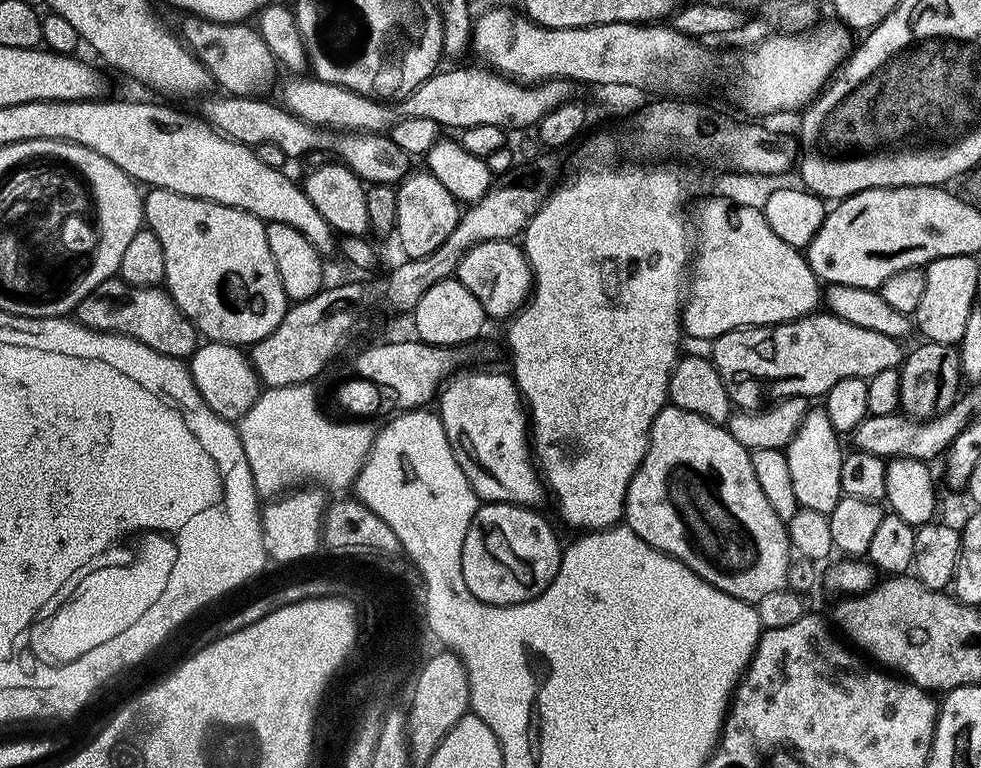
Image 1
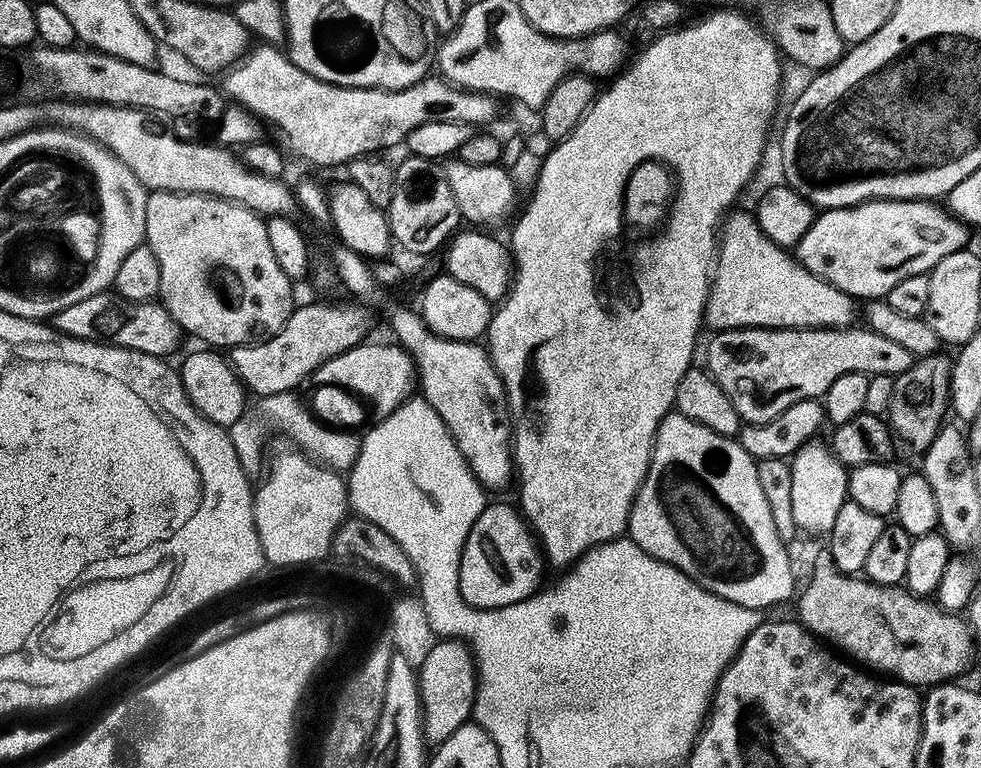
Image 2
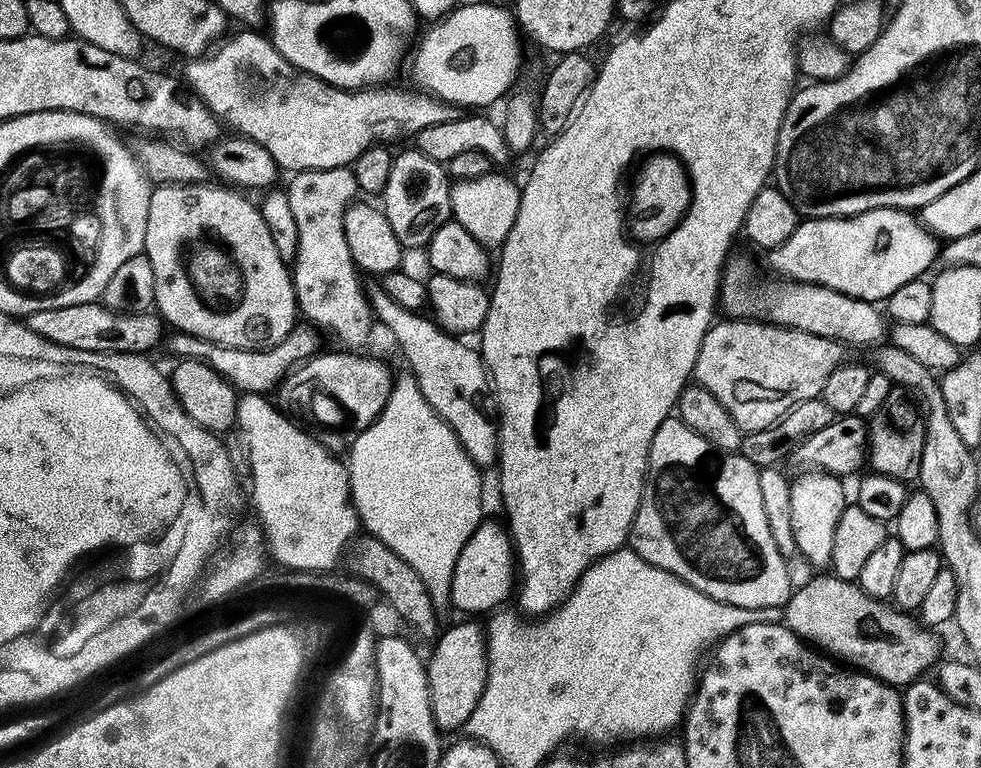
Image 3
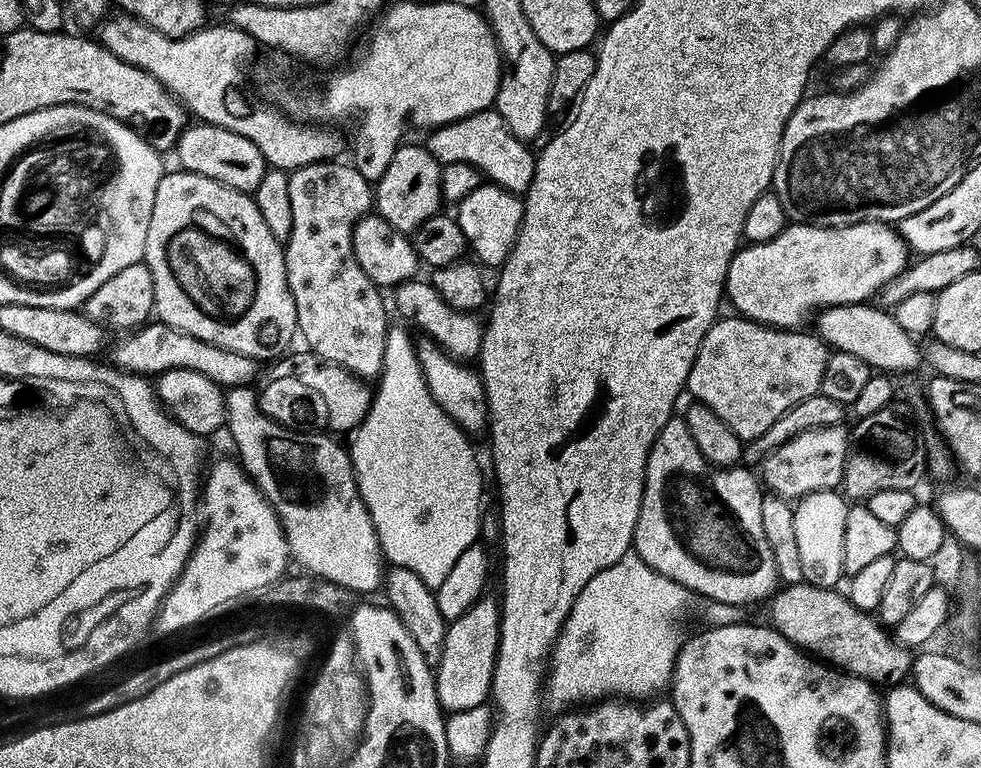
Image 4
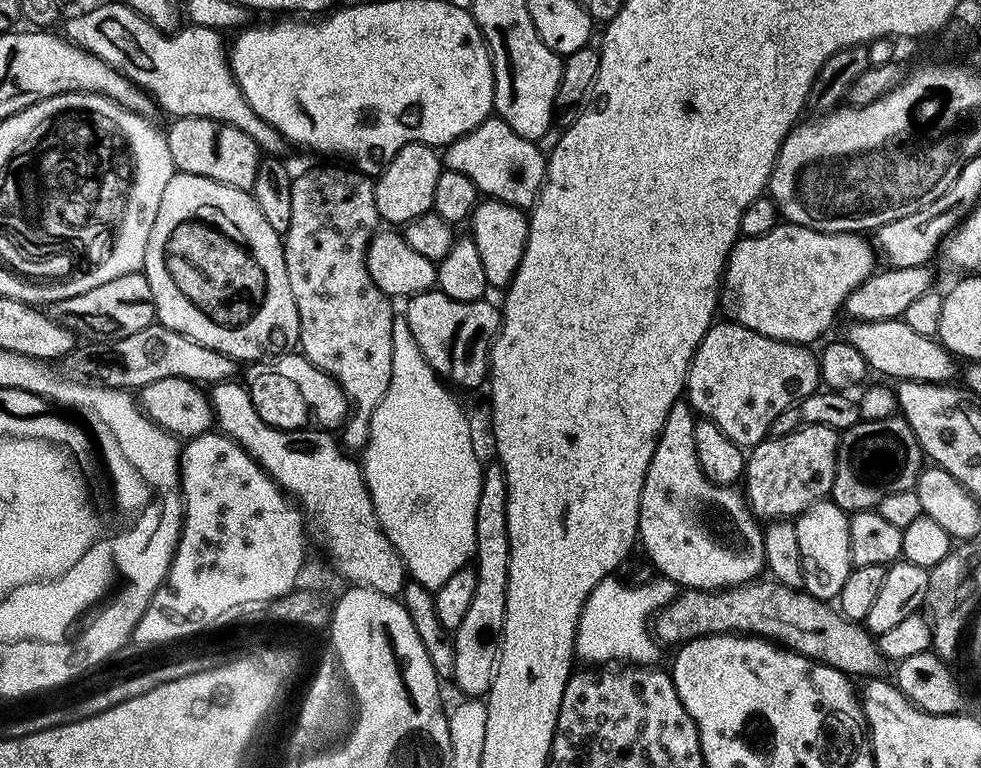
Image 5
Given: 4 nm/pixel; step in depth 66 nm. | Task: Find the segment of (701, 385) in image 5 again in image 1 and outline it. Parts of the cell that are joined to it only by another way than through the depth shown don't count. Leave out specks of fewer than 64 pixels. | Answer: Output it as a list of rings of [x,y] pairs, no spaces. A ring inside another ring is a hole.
[[[817,310],[811,316],[803,316],[797,320],[787,320],[785,324],[769,324],[767,326],[757,326],[754,328],[736,328],[732,332],[722,334],[717,340],[711,341],[710,359],[713,366],[718,370],[718,374],[723,378],[724,385],[728,391],[728,396],[732,399],[733,405],[740,410],[748,410],[753,407],[752,396],[748,393],[748,376],[753,376],[754,379],[760,380],[760,384],[764,388],[768,388],[768,392],[772,398],[787,398],[790,396],[806,396],[809,398],[823,397],[824,393],[830,390],[830,386],[834,386],[834,382],[842,382],[842,378],[867,378],[874,372],[882,370],[890,370],[891,368],[899,369],[905,355],[905,349],[902,347],[901,341],[891,340],[886,334],[878,334],[878,330],[862,330],[862,326],[854,326],[854,322],[846,322],[842,318],[833,316],[827,310]]]

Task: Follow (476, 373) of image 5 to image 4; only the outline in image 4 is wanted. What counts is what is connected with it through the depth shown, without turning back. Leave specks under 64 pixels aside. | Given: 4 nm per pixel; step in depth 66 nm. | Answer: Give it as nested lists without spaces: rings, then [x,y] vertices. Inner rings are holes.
[[[413,278],[395,285],[396,308],[400,316],[417,333],[423,334],[427,339],[433,340],[444,352],[448,352],[461,362],[472,362],[479,357],[480,347],[484,341],[484,324],[481,317],[466,312],[455,312],[450,305],[434,290],[434,286],[427,279]]]

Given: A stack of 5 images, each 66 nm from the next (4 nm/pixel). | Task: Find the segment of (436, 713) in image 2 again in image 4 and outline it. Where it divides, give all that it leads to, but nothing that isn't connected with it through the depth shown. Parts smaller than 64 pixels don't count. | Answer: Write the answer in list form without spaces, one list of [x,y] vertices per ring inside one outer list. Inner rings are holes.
[[[482,598],[462,618],[451,621],[445,630],[445,644],[442,646],[440,663],[434,668],[436,677],[436,693],[438,702],[445,713],[465,712],[471,708],[481,707],[491,695],[493,670],[496,668],[496,656],[500,646],[500,609],[501,605],[496,604],[489,598]]]

